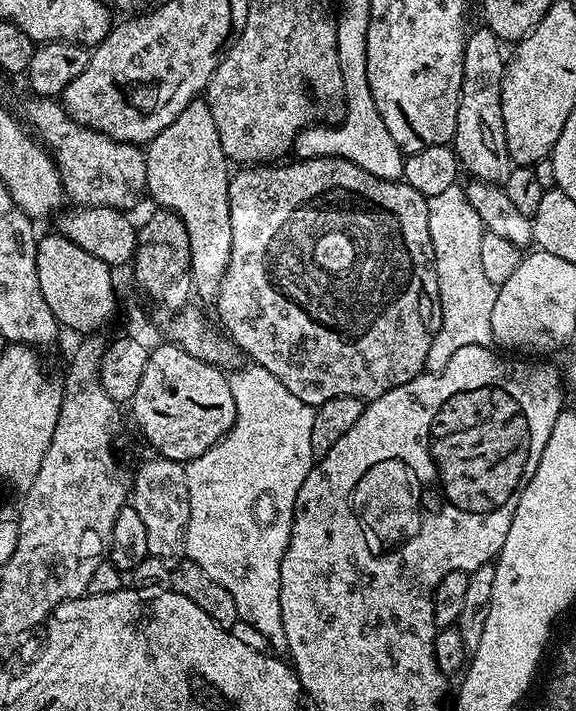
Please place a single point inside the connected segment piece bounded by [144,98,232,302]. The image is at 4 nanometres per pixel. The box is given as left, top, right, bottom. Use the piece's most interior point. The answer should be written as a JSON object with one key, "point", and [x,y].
{"point":[187,172]}

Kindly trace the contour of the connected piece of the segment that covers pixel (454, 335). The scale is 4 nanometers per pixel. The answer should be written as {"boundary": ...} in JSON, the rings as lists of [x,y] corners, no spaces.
{"boundary":[[[459,183],[450,186],[450,190],[442,190],[442,194],[428,197],[428,213],[430,214],[430,240],[434,242],[434,258],[436,259],[436,273],[438,274],[438,290],[440,291],[440,305],[442,306],[442,326],[438,334],[432,337],[430,354],[424,363],[430,372],[440,372],[454,358],[454,354],[462,346],[471,344],[493,343],[491,334],[491,314],[495,302],[497,285],[486,278],[482,271],[481,251],[482,238],[486,231],[482,218],[478,218],[478,210],[470,206],[463,187]]]}

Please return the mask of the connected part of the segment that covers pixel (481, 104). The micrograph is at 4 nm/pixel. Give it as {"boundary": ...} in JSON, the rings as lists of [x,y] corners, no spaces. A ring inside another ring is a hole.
{"boundary":[[[486,26],[467,33],[464,42],[462,94],[458,98],[458,126],[454,137],[456,157],[469,177],[503,185],[514,167],[510,150],[506,150],[506,126],[502,126],[502,82],[506,55],[502,42]]]}

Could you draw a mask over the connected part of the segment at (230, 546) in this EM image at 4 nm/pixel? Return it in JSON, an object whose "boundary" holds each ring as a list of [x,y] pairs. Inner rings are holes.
{"boundary":[[[251,362],[235,369],[228,376],[228,381],[230,382],[230,394],[234,394],[234,406],[236,407],[234,426],[217,444],[210,446],[210,450],[206,450],[206,454],[184,464],[186,490],[190,494],[190,518],[188,519],[188,529],[184,535],[184,556],[194,561],[198,566],[202,566],[202,570],[206,570],[206,574],[210,574],[210,578],[214,578],[214,582],[218,582],[218,586],[222,586],[228,591],[230,598],[234,598],[234,606],[238,606],[240,620],[254,626],[254,630],[258,630],[258,634],[262,634],[265,645],[273,653],[284,654],[287,653],[288,643],[286,642],[286,630],[282,630],[280,571],[282,570],[282,558],[286,554],[286,546],[290,542],[292,515],[298,498],[298,490],[302,490],[302,482],[306,482],[306,474],[310,474],[314,463],[312,447],[310,446],[310,429],[314,427],[316,408],[311,404],[302,402],[302,398],[294,398],[294,394],[290,394],[290,390],[286,390],[286,386],[282,386],[282,382],[278,382],[278,378],[274,378],[274,374],[270,374],[270,370]]]}

